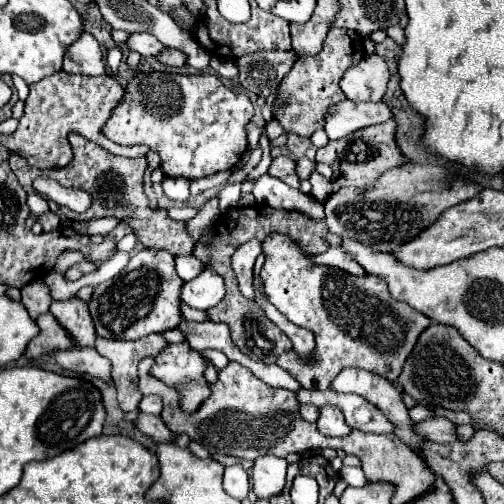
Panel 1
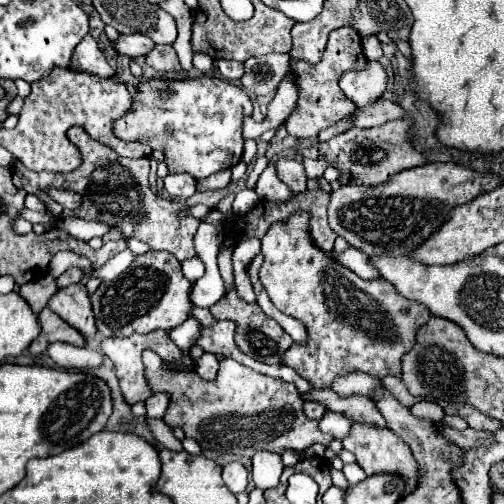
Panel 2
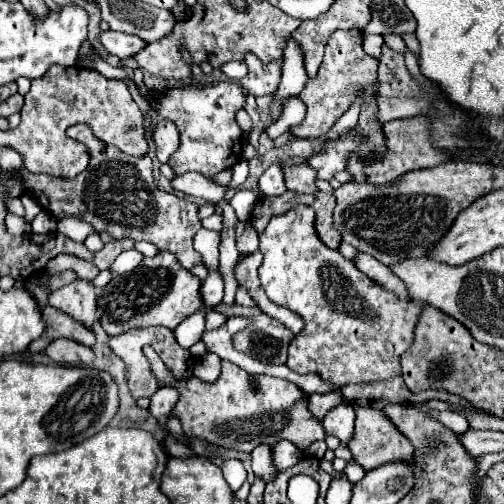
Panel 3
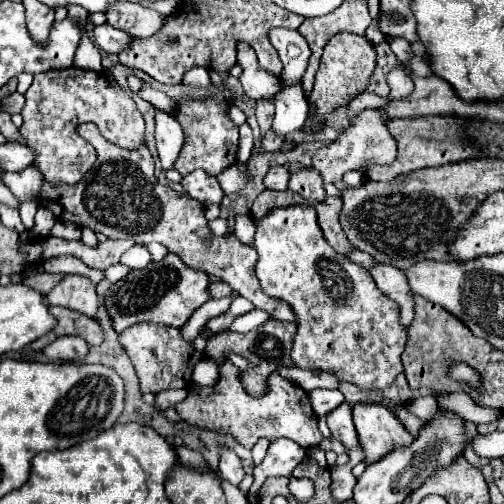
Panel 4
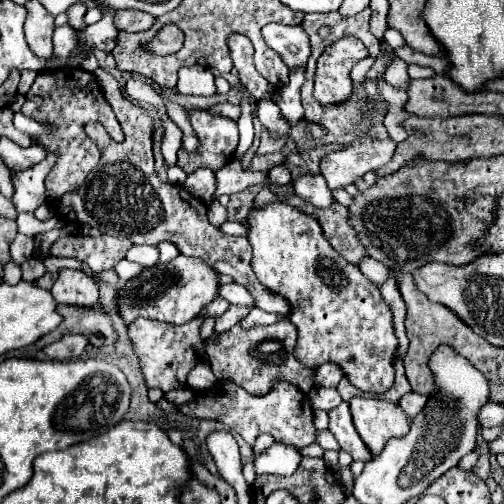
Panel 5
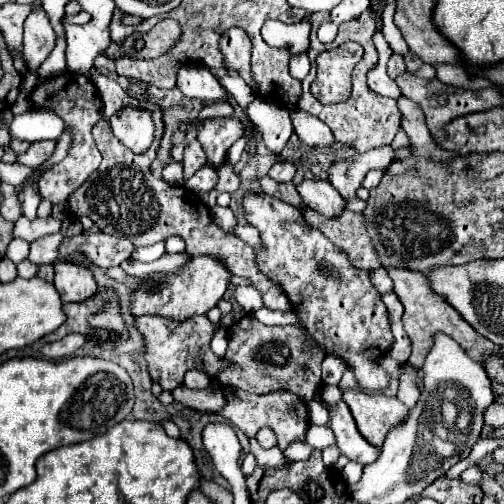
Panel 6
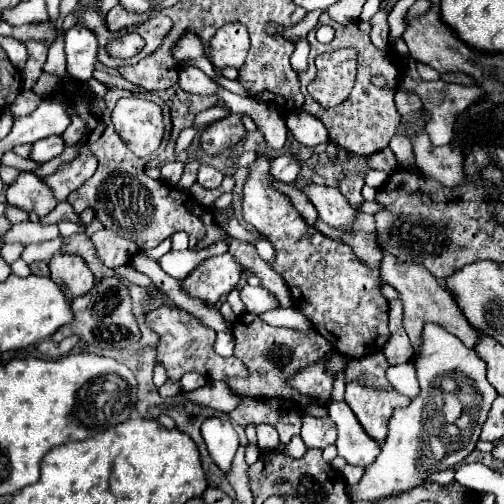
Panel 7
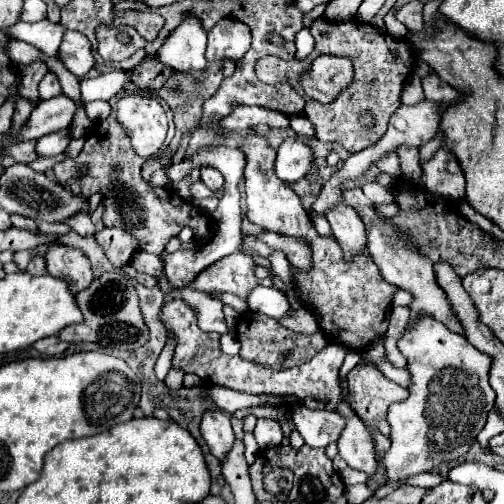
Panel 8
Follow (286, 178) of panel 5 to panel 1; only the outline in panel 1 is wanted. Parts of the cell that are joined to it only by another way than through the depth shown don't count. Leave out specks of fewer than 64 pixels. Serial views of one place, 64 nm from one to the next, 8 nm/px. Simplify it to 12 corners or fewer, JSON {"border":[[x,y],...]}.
{"border":[[268,172],[256,180],[258,204],[324,218],[322,204]]}

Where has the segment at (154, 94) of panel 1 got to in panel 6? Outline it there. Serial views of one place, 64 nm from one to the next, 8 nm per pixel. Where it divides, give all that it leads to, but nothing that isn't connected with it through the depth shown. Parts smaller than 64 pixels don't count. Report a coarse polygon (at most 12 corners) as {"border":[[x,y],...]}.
{"border":[[234,116],[198,122],[208,164],[224,164],[244,126]]}

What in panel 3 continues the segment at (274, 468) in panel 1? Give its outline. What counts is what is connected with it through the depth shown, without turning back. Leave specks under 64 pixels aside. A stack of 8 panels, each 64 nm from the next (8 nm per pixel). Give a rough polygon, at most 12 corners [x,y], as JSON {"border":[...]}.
{"border":[[260,444],[252,450],[252,470],[266,482],[276,476],[270,448]]}

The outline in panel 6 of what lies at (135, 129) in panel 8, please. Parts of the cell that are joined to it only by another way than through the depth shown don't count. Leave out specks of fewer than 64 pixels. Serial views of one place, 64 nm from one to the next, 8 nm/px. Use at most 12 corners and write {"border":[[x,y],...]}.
{"border":[[120,108],[110,118],[112,132],[134,154],[154,140],[152,110]]}

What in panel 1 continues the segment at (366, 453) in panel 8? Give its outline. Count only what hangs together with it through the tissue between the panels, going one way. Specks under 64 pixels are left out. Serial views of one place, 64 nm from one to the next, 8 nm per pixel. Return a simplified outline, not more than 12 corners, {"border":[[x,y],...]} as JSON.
{"border":[[320,408],[316,426],[324,436],[348,436],[344,414]]}

